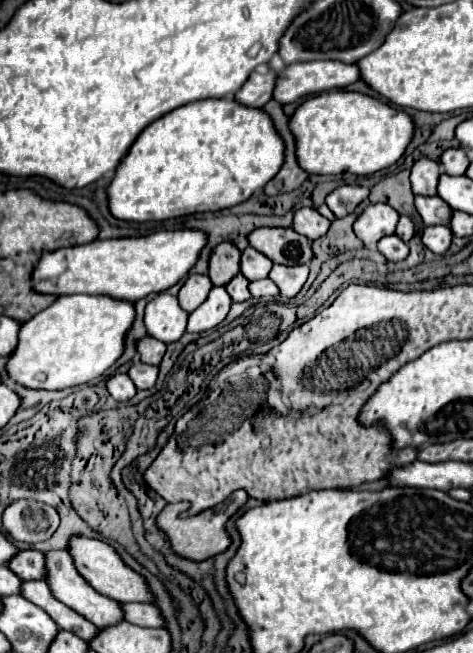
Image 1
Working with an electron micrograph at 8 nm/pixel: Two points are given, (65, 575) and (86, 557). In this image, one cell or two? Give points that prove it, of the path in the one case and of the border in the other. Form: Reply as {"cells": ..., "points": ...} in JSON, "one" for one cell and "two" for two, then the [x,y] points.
{"cells":"two","points":[[68,551],[74,559],[75,569],[78,569],[78,572],[88,581],[90,586],[94,587],[94,590],[104,595]]}

